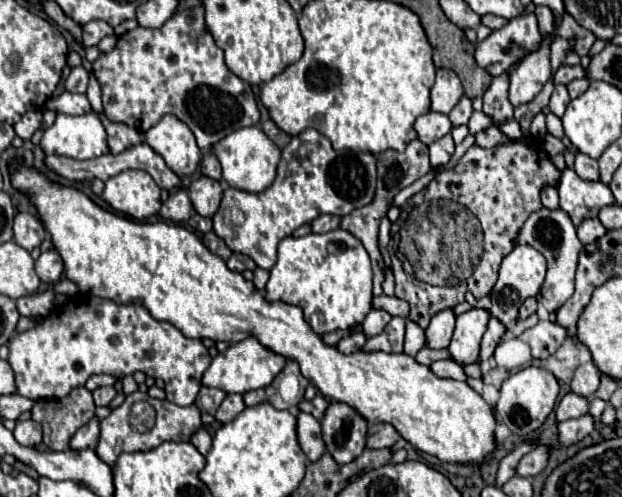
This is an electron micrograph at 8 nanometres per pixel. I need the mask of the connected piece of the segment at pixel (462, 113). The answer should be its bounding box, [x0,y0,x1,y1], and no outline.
[449,97,473,127]

